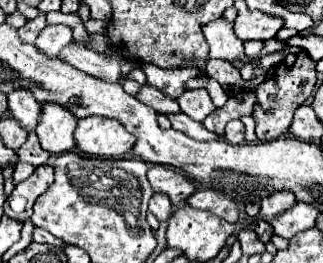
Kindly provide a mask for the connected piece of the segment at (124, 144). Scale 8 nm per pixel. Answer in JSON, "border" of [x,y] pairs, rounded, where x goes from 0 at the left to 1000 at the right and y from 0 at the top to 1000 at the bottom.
{"border":[[[263,445],[238,468],[232,536],[238,559],[269,589],[375,597],[406,582],[424,529],[356,452]]]}

